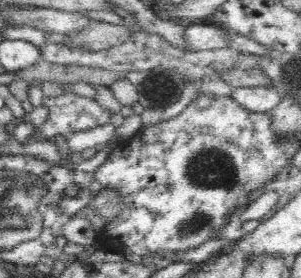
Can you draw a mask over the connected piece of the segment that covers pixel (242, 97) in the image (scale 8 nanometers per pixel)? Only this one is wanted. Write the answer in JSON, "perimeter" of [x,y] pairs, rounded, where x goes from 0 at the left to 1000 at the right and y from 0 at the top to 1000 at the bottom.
{"perimeter":[[[801,313],[777,320],[771,353],[787,378],[834,406],[897,406],[930,374],[930,349],[907,313]]]}

